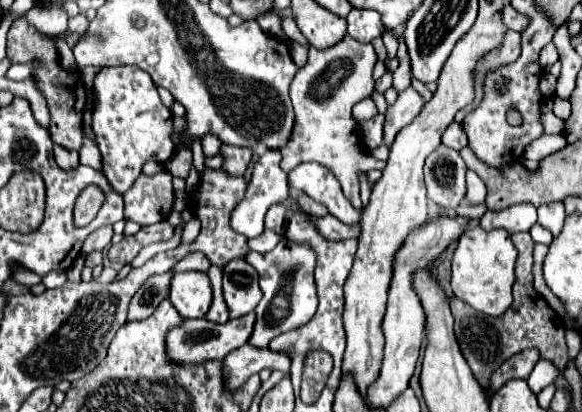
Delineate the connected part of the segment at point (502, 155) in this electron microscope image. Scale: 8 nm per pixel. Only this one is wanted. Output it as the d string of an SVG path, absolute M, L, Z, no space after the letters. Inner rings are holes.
M528 18L530 24L522 32L522 54L516 62L504 64L492 72L488 72L484 80L484 98L476 110L466 114L462 128L468 136L468 148L476 154L476 158L492 168L502 168L510 162L522 158L526 146L542 136L540 124L540 96L538 96L538 80L542 70L538 66L540 50L552 40L554 28L546 18ZM510 108L516 108L522 116L520 126L510 126L506 114Z

